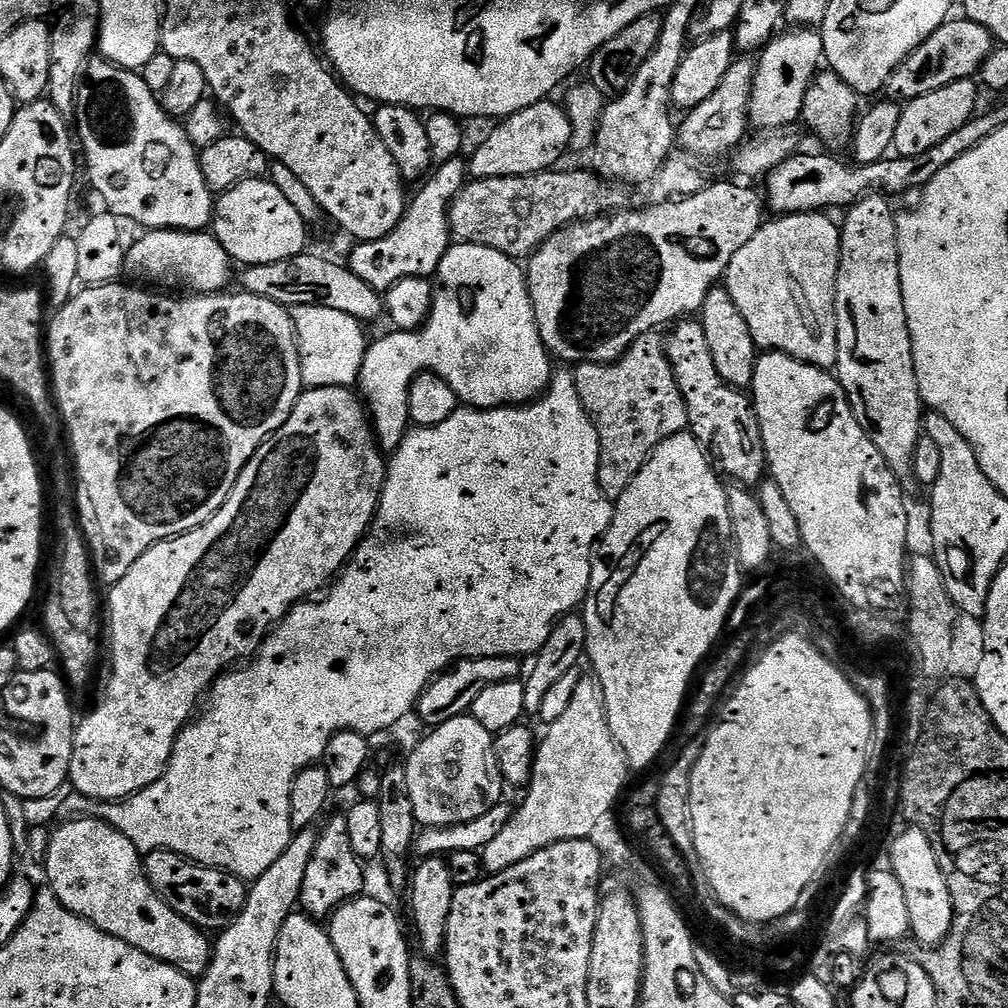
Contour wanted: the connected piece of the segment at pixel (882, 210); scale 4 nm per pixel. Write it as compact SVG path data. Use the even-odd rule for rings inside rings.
M887 195L863 196L843 213L840 229L840 265L836 283L836 321L838 322L838 358L834 375L844 388L846 398L854 410L854 418L866 430L870 442L878 446L878 454L890 466L900 481L901 488L917 487L914 474L914 450L918 446L924 427L926 409L918 390L914 370L914 354L910 330L906 322L906 306L902 298L902 270L898 254L897 213Z

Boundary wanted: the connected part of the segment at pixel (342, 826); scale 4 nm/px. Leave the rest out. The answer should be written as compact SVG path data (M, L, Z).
M347 815L336 816L325 826L316 838L316 849L310 858L310 866L306 866L304 888L300 891L299 907L313 918L328 918L346 901L363 893L364 868L359 856L354 854L354 846L350 846L350 830Z

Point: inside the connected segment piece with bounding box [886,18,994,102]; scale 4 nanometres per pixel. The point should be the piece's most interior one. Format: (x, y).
(956, 51)

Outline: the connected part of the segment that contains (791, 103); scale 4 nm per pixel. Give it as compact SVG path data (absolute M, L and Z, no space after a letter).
M796 28L788 31L792 32L785 31L777 35L759 53L748 107L748 119L753 129L791 129L792 123L803 117L806 90L810 90L810 82L821 71L824 60L823 35L816 28Z

